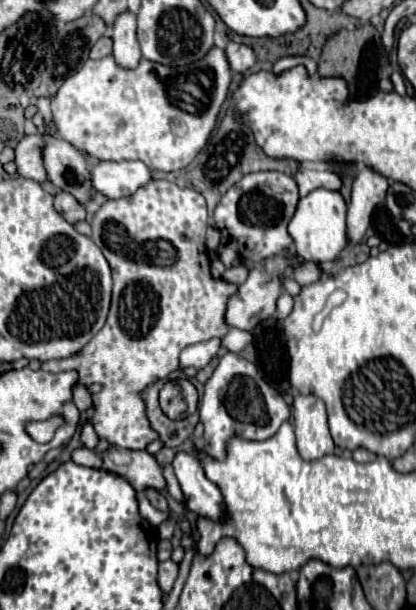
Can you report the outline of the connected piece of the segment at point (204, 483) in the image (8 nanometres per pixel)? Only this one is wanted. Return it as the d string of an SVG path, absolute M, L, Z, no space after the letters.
M176 453L172 467L188 501L188 509L210 519L220 519L224 515L220 489L204 475L198 459L190 453Z

